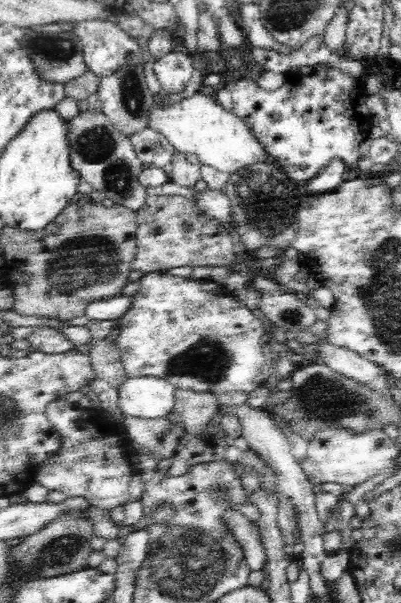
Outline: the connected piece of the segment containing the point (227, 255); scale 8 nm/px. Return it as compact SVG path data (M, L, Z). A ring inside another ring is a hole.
M181 195L148 196L145 204L136 211L138 229L136 232L136 254L132 259L131 270L139 270L143 275L167 271L177 266L226 266L235 262L233 240L227 228L214 218L208 217L193 200Z

